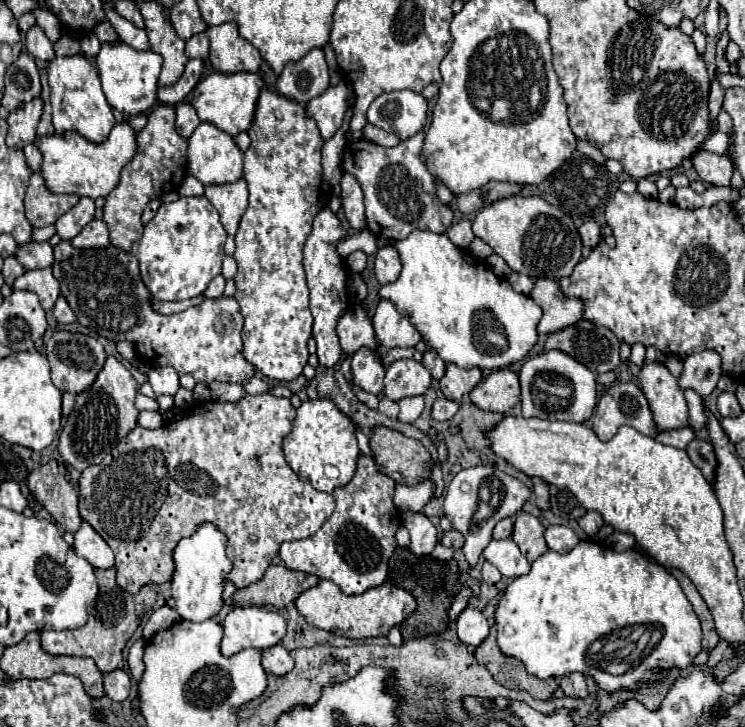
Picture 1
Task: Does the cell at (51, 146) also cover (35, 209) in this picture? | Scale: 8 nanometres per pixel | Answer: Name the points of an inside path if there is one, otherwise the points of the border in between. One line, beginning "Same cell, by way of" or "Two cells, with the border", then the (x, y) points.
Two cells, with the border (39, 171), (44, 179), (46, 188), (50, 192), (55, 192), (56, 194), (77, 194), (80, 197)

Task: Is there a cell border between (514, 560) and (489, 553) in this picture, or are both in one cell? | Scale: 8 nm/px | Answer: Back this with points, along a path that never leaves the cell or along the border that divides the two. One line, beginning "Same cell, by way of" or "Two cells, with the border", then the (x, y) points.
Same cell, by way of (501, 560)

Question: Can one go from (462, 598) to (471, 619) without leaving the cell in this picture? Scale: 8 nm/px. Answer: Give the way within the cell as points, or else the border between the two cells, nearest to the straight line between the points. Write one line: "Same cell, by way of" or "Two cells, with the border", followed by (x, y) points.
Two cells, with the border (454, 626), (456, 620), (458, 619), (458, 616), (462, 613), (462, 610), (464, 610), (464, 608), (467, 608), (467, 605), (470, 604)

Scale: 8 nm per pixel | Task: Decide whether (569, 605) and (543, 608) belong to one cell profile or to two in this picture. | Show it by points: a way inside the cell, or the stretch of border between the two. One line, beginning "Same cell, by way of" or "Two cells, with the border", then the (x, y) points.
Same cell, by way of (556, 605)

